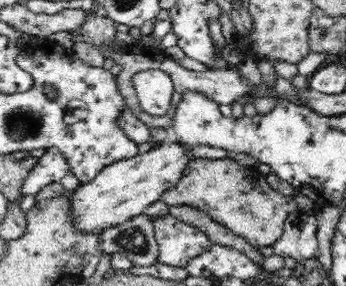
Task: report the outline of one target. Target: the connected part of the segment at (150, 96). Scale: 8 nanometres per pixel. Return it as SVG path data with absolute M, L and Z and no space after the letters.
M158 69L138 71L131 83L142 110L153 116L166 115L174 99L173 81L167 73Z

